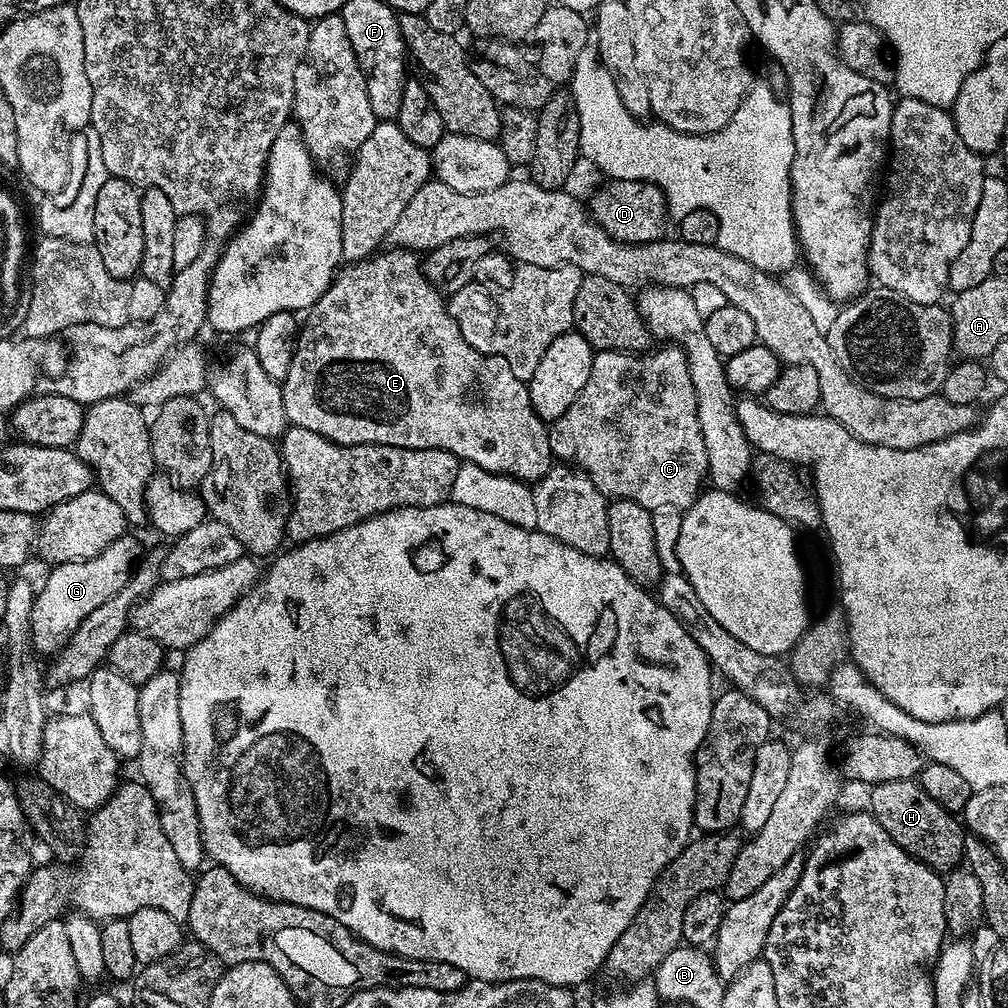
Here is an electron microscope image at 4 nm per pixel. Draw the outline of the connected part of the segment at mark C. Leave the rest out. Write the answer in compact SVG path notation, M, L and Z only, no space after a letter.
M669 343L660 346L657 352L652 351L648 350L643 354L633 354L628 350L597 351L592 358L590 378L586 378L586 386L578 390L578 398L574 398L570 410L566 410L562 418L551 421L548 430L550 450L557 461L571 464L579 468L581 472L585 472L590 482L594 482L594 486L605 498L638 502L638 506L646 506L650 510L683 510L696 501L697 496L705 487L708 474L706 442L702 442L702 426L698 426L698 402L694 394L694 382L690 382L690 366L686 362L686 354L678 345Z

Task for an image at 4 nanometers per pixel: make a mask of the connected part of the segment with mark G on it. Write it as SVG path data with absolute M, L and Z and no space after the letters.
M128 534L120 536L106 550L102 550L102 554L89 560L55 565L51 569L52 573L45 578L44 585L39 585L33 602L32 644L41 657L55 656L74 634L74 630L82 626L82 618L86 618L86 614L98 610L102 602L114 598L114 594L126 586L142 552L142 548L130 537Z

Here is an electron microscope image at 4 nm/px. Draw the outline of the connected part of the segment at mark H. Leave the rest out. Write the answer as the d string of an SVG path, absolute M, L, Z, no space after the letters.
M899 780L898 782L882 782L871 785L867 807L872 817L906 850L916 859L934 871L947 874L964 860L965 829L961 821L953 813L948 812L916 780Z

